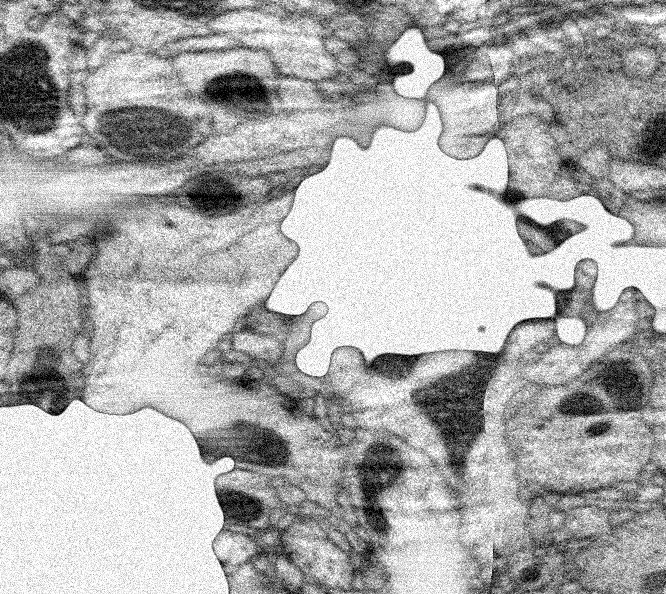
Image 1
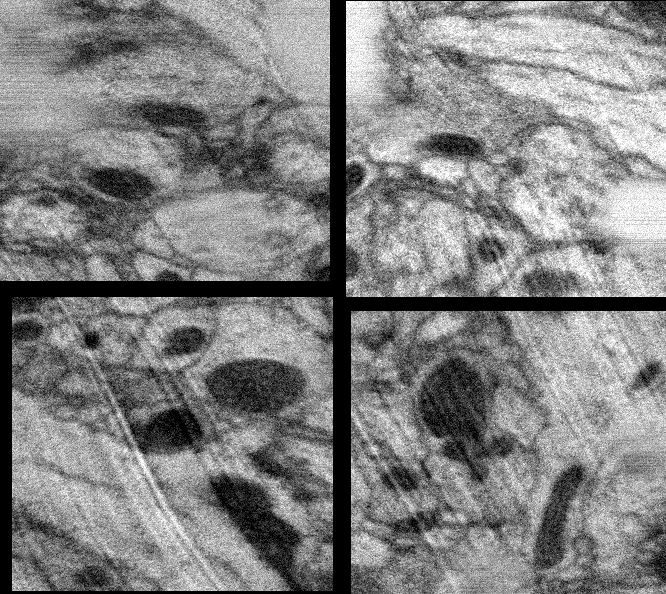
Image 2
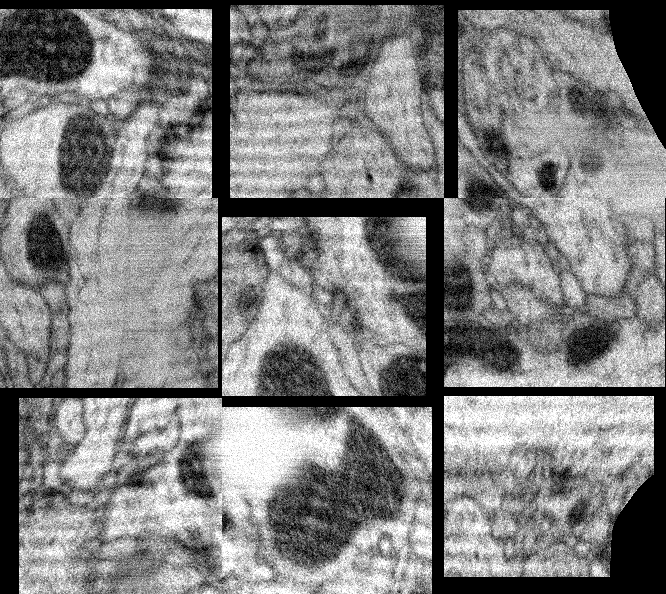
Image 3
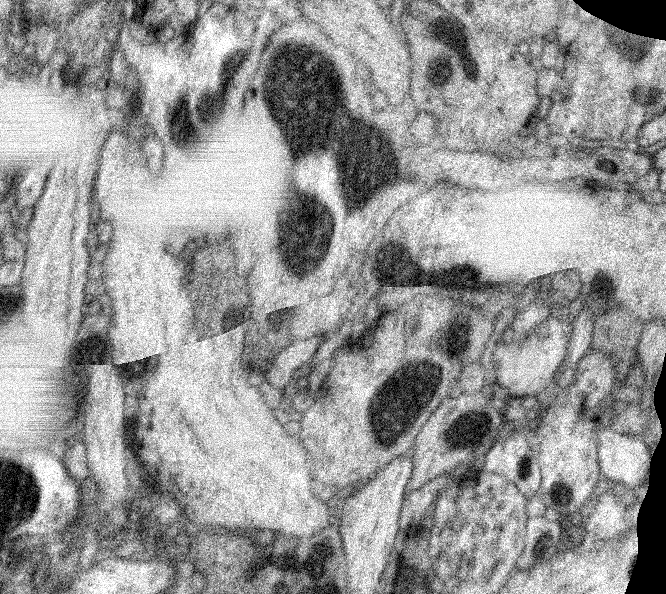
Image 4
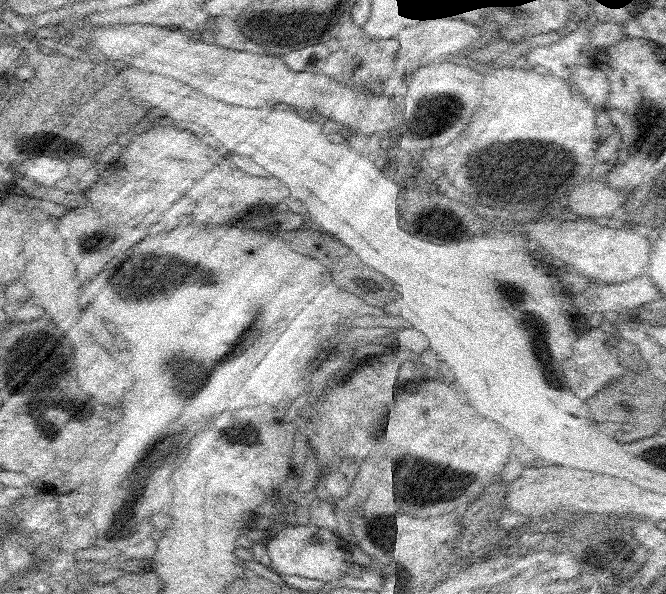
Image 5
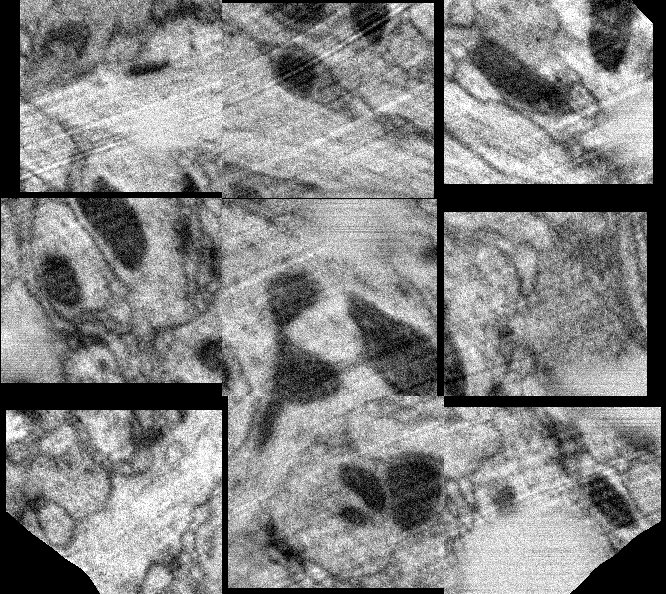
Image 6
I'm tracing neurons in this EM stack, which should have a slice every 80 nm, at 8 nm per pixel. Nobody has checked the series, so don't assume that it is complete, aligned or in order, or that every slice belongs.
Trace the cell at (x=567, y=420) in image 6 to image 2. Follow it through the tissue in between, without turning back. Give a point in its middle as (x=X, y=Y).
(x=448, y=171)

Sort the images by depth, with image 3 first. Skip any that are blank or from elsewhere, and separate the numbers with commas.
3, 4, 1, 6, 5, 2

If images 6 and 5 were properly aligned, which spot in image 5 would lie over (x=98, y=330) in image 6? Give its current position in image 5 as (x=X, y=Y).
(x=341, y=526)

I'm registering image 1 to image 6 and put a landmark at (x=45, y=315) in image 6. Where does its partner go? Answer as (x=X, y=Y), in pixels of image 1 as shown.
(x=253, y=537)

